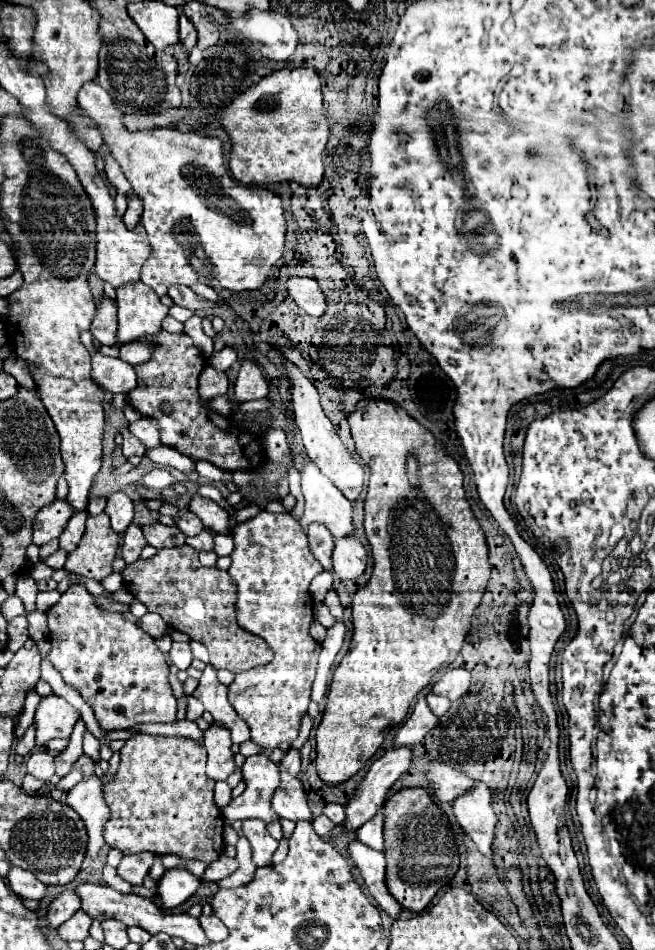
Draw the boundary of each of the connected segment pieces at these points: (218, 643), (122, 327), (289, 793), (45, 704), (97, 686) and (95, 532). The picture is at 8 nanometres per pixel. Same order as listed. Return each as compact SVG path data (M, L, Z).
M189 544L177 548L161 548L149 560L137 560L121 572L125 588L147 606L149 612L157 612L165 624L173 630L189 634L193 640L207 646L211 664L225 668L233 674L249 670L271 660L271 650L263 640L243 632L235 624L235 582L223 570L205 568L199 562L199 552Z
M127 284L127 288L117 290L117 318L119 318L119 328L117 328L117 344L113 346L101 346L99 350L107 356L119 356L119 348L123 344L135 342L135 340L145 340L147 336L157 336L161 330L161 322L167 316L167 306L159 302L159 296L147 288L145 284Z
M278 762L280 771L279 788L275 790L273 798L271 798L271 808L287 820L309 820L311 822L311 810L307 806L307 796L305 796L305 788L303 784L295 778L289 776L281 768L281 763Z
M57 694L41 696L33 720L37 730L37 746L45 746L51 738L69 738L77 718L79 712L65 698Z
M71 584L45 616L53 646L47 658L63 680L93 708L101 728L111 732L133 724L175 720L177 700L173 698L167 678L167 656L149 634L139 630L133 622L127 622L121 614L99 610L81 584Z
M107 514L89 516L87 530L79 546L67 556L65 570L81 576L103 580L113 572L113 558L119 546L119 534L111 528Z

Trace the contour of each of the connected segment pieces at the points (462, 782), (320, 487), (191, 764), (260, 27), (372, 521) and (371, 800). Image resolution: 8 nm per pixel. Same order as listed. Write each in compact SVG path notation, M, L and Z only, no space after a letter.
M441 760L427 762L425 780L433 798L441 802L455 800L455 796L463 794L473 784L473 780L467 778L463 772L459 772L453 764L445 764Z
M309 458L301 464L301 492L305 498L305 510L297 522L303 528L311 522L319 522L325 524L333 536L349 536L353 532L353 504Z
M135 734L125 740L121 748L121 764L115 780L103 786L105 800L111 808L111 818L103 830L105 842L111 848L119 848L123 854L137 854L149 850L153 854L177 854L183 858L203 860L207 866L221 856L223 850L223 814L213 802L213 780L205 776L207 752L205 748L189 738L175 736L149 736Z
M251 8L241 18L229 18L229 26L235 28L235 30L239 30L249 42L257 44L261 48L263 56L267 56L269 60L275 60L275 62L287 60L293 54L295 46L297 46L297 32L291 28L289 18L283 16L283 14L277 14L273 10Z
M373 400L373 402L359 402L357 410L349 414L349 424L351 424L351 434L355 440L355 448L357 454L361 456L361 460L369 466L371 470L371 478L369 478L369 492L365 498L365 534L367 540L371 544L371 552L373 552L373 574L369 578L369 582L359 588L353 594L353 638L349 644L349 652L343 656L343 660L339 662L333 680L331 680L331 688L327 694L327 704L325 704L325 712L321 718L321 724L317 728L315 740L317 740L317 772L319 776L327 782L327 784L339 784L347 778L351 778L355 772L359 772L365 762L377 752L377 748L381 746L383 738L385 738L385 730L387 726L397 726L405 720L409 706L413 702L413 698L417 698L417 694L427 688L433 680L433 676L451 666L451 662L455 660L455 656L459 654L465 634L469 632L471 626L471 616L475 612L475 608L481 602L481 596L485 592L489 574L491 574L491 566L487 562L487 544L485 544L485 534L479 526L479 522L475 520L469 502L465 500L465 492L463 492L463 474L457 466L457 462L443 450L441 444L437 444L437 440L433 438L433 434L429 430L425 430L419 422L415 422L403 408L393 406L391 402L383 402L383 400Z
M393 748L387 750L379 760L375 760L355 792L349 796L345 808L345 820L343 830L353 832L361 824L365 824L377 810L381 810L387 790L393 786L393 782L407 772L411 762L411 748Z

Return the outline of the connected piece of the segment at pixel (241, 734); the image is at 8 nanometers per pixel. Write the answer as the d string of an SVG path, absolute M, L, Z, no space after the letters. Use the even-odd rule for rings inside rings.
M207 664L207 668L203 670L203 676L199 680L199 686L193 694L203 702L205 710L211 712L213 720L231 732L231 740L235 744L241 744L241 742L249 740L249 728L237 716L237 712L231 708L231 704L225 696L225 692L227 692L225 688L227 686L223 686L217 680L217 670L211 664Z

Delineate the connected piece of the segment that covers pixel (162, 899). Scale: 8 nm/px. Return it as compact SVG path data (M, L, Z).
M183 866L165 870L165 874L157 880L157 900L165 910L175 908L183 904L189 896L193 896L199 884L201 880Z

